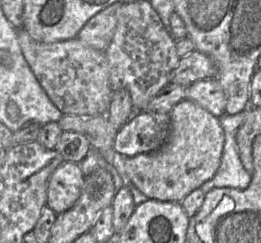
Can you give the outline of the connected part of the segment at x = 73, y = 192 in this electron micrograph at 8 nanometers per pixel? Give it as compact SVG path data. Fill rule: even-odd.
M61 163L51 174L47 188L47 207L56 214L67 211L80 197L84 174L78 163Z

